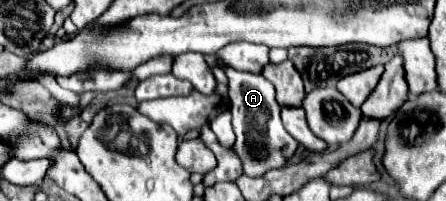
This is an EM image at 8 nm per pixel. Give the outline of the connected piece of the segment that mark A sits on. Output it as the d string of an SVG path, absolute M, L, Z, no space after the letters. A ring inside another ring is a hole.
M216 58L218 66L228 76L230 86L230 102L232 102L232 124L236 132L236 144L234 150L242 160L242 170L250 178L260 178L260 174L266 174L272 168L284 168L286 162L296 154L298 142L284 130L280 122L280 106L274 98L274 86L258 74L240 72ZM242 122L242 124L240 124ZM280 124L280 126L276 126ZM274 130L274 132L272 132Z

